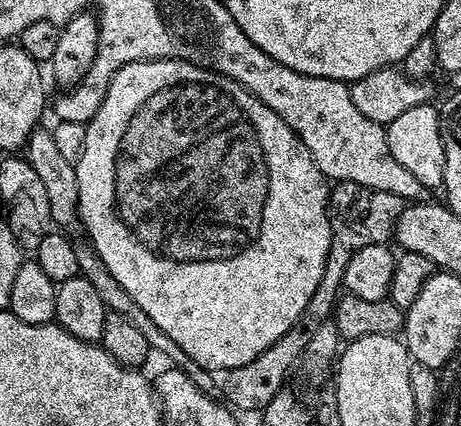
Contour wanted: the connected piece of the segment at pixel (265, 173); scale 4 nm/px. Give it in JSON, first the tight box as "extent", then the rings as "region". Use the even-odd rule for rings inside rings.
{"extent":[74,59,331,373],"region":[[[150,59],[125,65],[113,77],[113,81],[101,101],[101,109],[97,109],[97,113],[91,118],[90,123],[86,124],[86,128],[83,152],[79,154],[78,159],[74,160],[77,173],[79,223],[87,230],[87,235],[91,238],[88,239],[90,246],[95,248],[101,261],[105,261],[105,269],[109,269],[109,273],[113,273],[113,277],[117,277],[121,289],[125,289],[125,293],[129,293],[129,297],[133,297],[133,301],[137,301],[137,305],[147,314],[149,321],[153,321],[153,325],[157,325],[157,329],[161,329],[161,333],[165,333],[165,337],[172,339],[176,348],[180,352],[183,350],[182,354],[186,358],[192,359],[198,367],[203,367],[212,373],[226,373],[232,371],[237,365],[245,365],[249,361],[253,361],[253,357],[265,353],[265,349],[269,349],[269,345],[273,345],[273,341],[277,341],[277,337],[289,333],[289,325],[293,325],[293,321],[297,321],[297,317],[301,317],[301,309],[305,309],[305,305],[309,305],[309,297],[313,297],[313,293],[321,281],[321,273],[325,273],[325,261],[331,244],[329,183],[317,169],[309,149],[305,149],[305,145],[299,140],[297,133],[293,133],[293,129],[289,129],[289,125],[285,125],[285,121],[281,117],[277,117],[277,113],[273,113],[273,109],[269,109],[269,105],[265,105],[257,97],[253,97],[253,93],[246,91],[237,81],[224,75],[218,75],[216,71],[207,71],[203,67],[180,59]]]}

